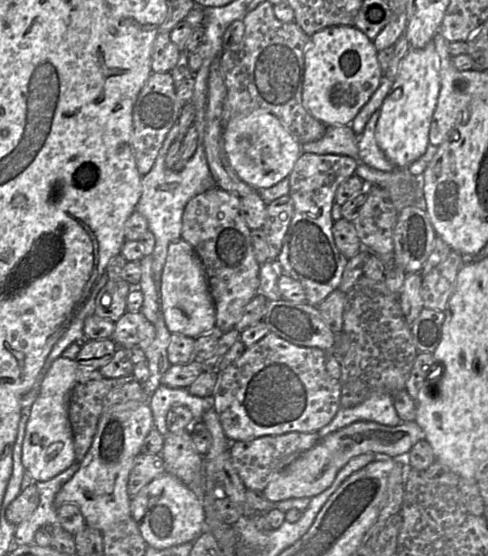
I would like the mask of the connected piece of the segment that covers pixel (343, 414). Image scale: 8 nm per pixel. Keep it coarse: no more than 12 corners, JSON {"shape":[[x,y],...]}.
{"shape":[[375,394],[352,408],[341,408],[317,434],[355,422],[384,426],[401,423],[388,394]]}

